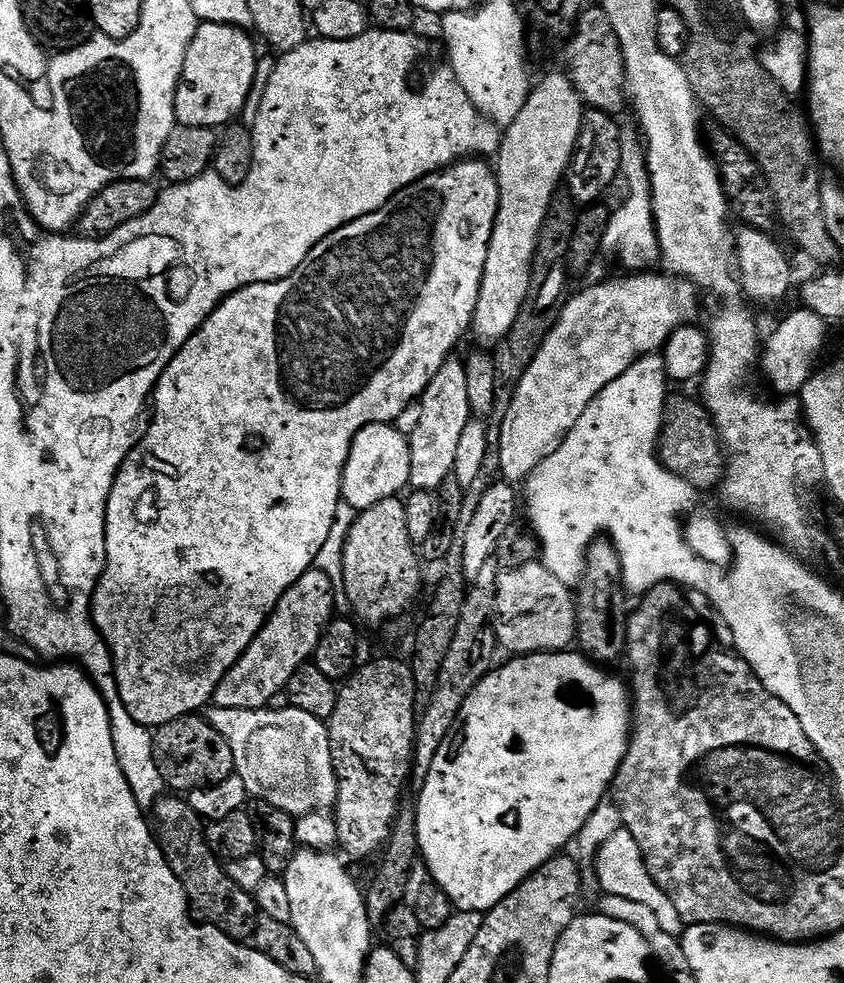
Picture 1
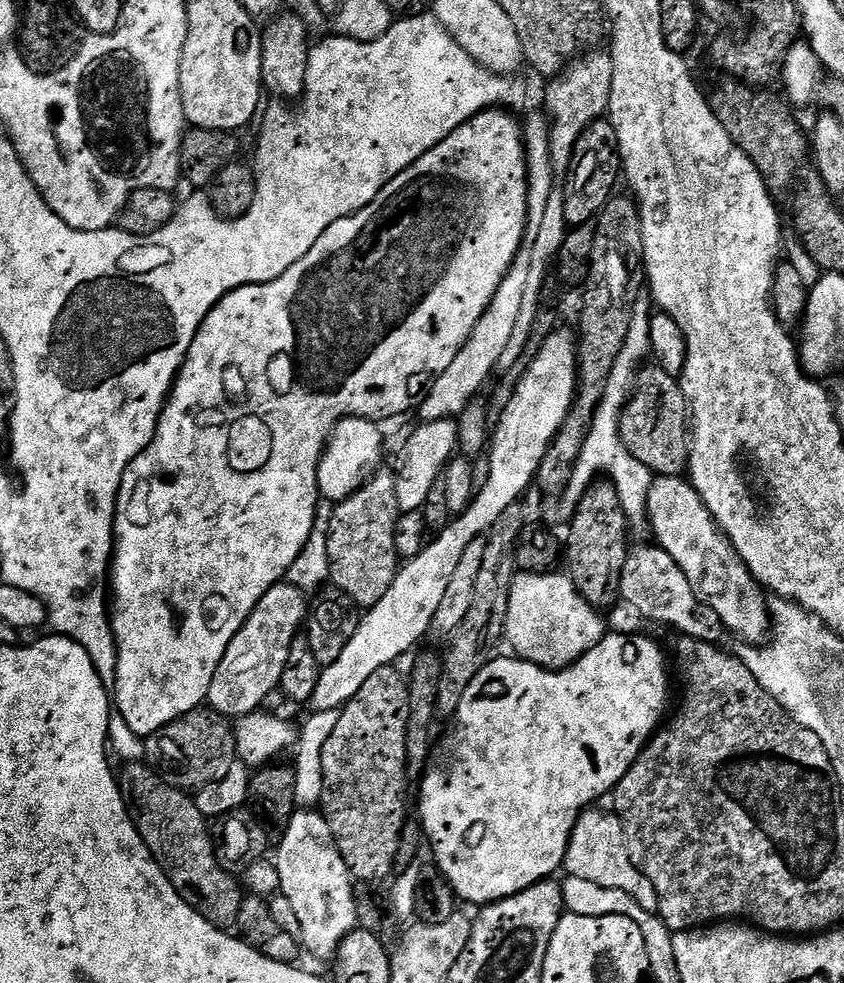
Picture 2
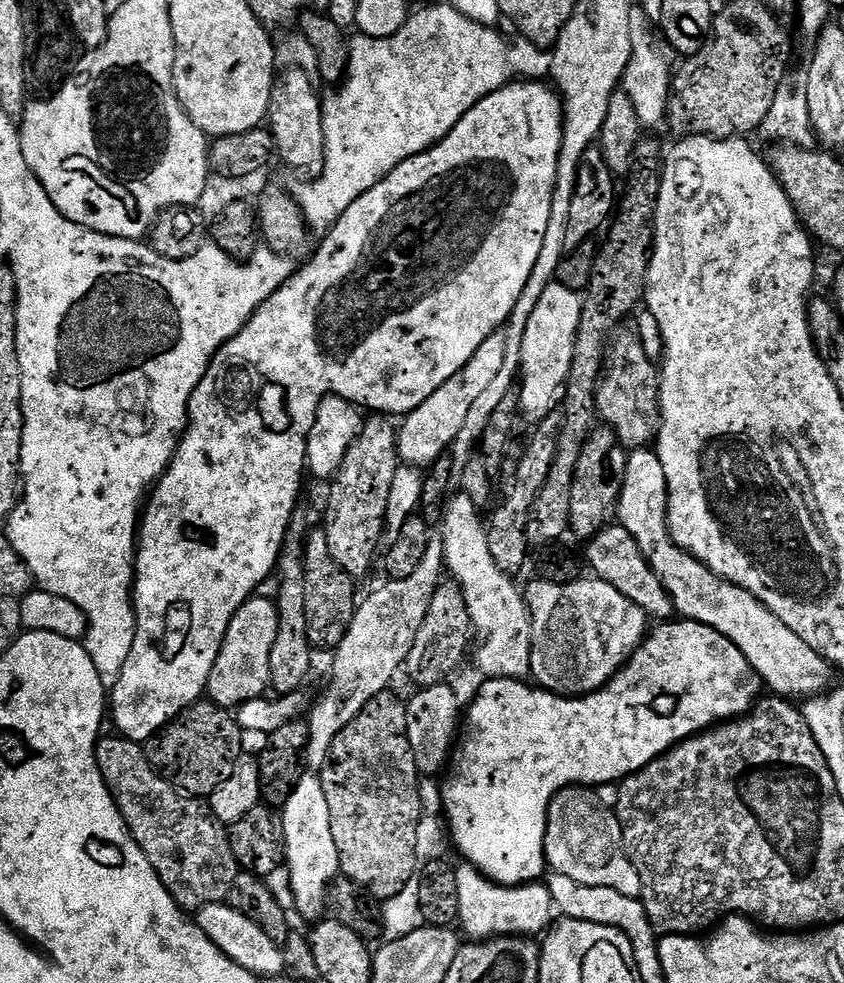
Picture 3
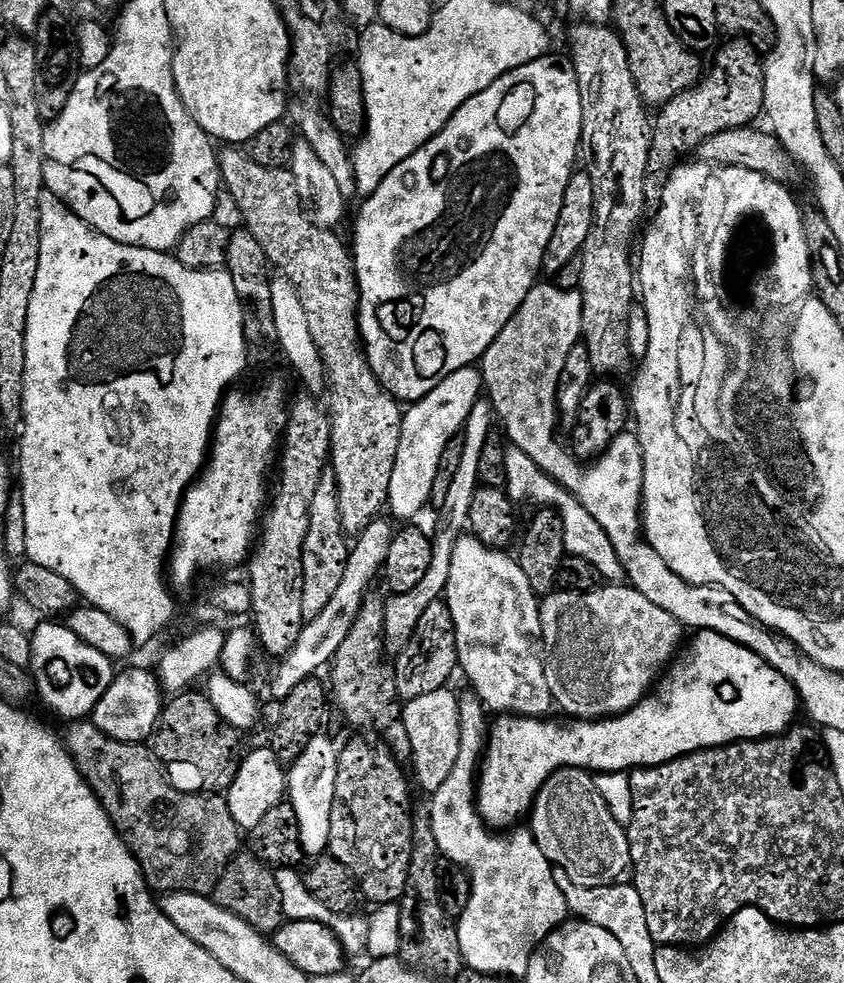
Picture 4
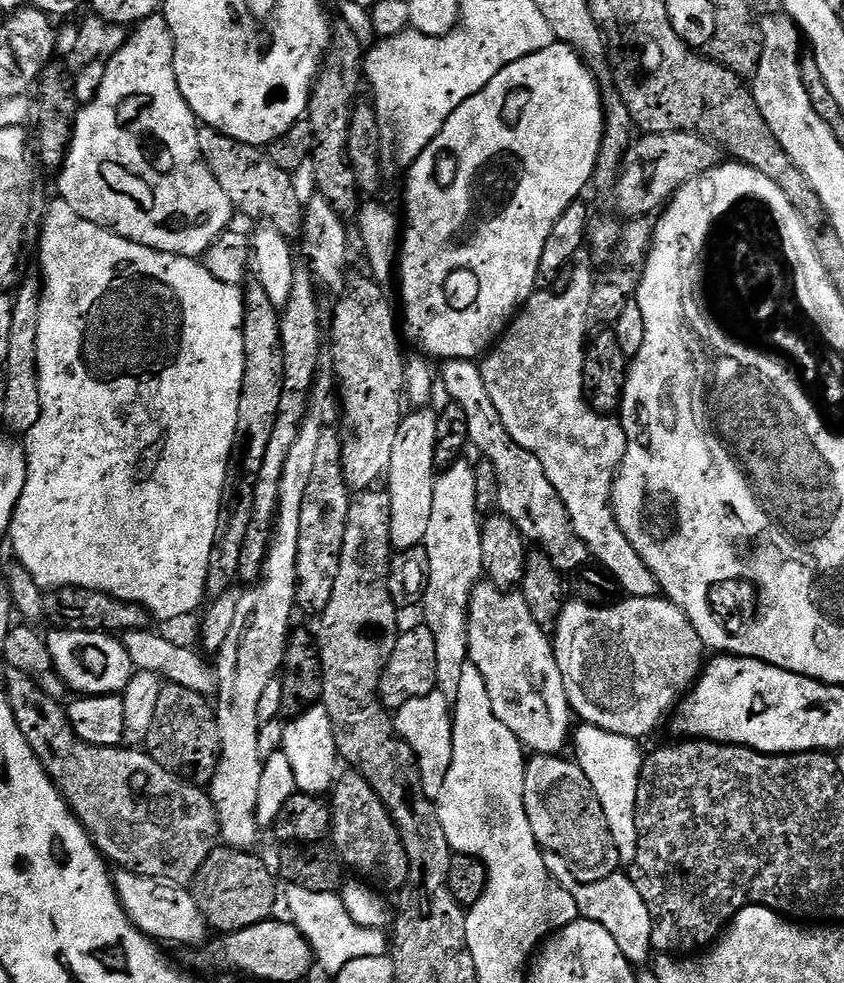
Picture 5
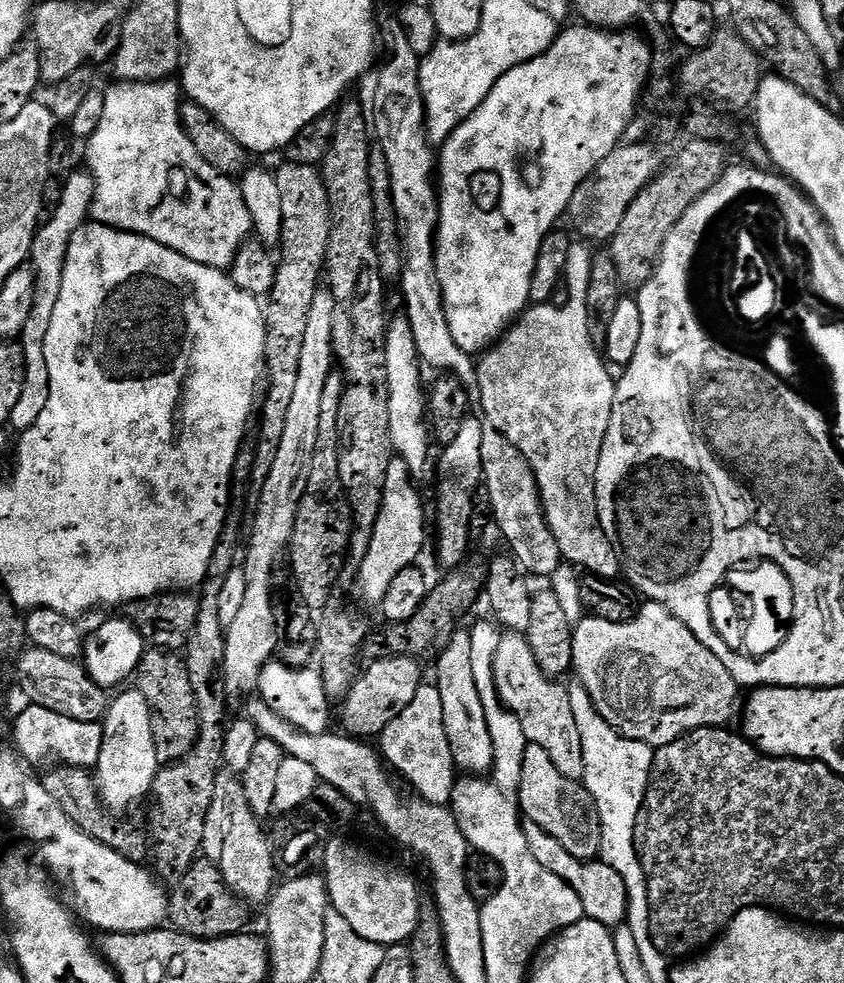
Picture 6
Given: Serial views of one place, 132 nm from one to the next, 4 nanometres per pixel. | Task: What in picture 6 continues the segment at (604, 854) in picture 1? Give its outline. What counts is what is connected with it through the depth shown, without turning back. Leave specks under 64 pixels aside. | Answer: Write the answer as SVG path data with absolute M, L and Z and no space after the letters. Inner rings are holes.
M537 744L528 745L522 762L520 810L527 820L550 834L554 842L562 842L562 846L574 854L574 858L596 860L599 857L602 828L594 798L581 781L566 778L566 774L562 774L562 770L550 762L550 754L546 754L546 750Z

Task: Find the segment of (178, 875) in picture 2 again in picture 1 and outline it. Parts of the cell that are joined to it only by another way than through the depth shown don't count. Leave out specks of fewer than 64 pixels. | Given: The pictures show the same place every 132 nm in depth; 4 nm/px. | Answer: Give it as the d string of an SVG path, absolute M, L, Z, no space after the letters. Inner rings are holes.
M165 794L152 805L150 820L166 862L170 870L174 870L174 878L182 882L184 892L188 895L188 903L194 909L195 915L203 918L211 927L222 930L232 939L247 941L252 934L252 923L258 915L256 901L253 893L243 892L228 877L225 865L208 849L204 837L206 824L202 817L189 806L187 799L176 794Z

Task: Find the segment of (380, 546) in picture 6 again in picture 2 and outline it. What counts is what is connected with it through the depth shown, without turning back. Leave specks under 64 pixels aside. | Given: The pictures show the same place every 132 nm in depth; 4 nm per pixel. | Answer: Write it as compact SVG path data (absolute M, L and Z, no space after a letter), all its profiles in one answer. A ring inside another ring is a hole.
M520 250L512 268L502 278L490 306L486 306L482 318L478 318L478 326L474 326L470 338L462 346L462 350L458 350L454 362L450 362L450 366L446 366L446 370L442 370L442 374L436 377L428 395L420 403L418 415L421 416L421 421L453 419L462 410L466 410L469 402L481 395L480 387L493 378L498 358L509 344L510 334L518 323L518 313L522 310L522 298L526 294L526 282L529 278L530 251Z

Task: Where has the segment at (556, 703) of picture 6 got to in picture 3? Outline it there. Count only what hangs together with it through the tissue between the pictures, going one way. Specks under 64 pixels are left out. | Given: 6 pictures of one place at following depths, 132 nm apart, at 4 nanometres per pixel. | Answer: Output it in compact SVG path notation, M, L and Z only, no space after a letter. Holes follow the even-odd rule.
M457 491L449 495L448 502L444 506L444 519L439 538L444 544L444 567L450 573L451 579L460 585L462 594L466 598L466 610L470 610L470 622L473 629L480 636L480 649L476 652L476 668L481 672L481 677L497 680L506 678L507 680L524 680L532 675L532 619L528 602L522 588L515 584L513 577L494 562L490 555L488 545L488 529L482 519L482 509L474 506L466 494Z

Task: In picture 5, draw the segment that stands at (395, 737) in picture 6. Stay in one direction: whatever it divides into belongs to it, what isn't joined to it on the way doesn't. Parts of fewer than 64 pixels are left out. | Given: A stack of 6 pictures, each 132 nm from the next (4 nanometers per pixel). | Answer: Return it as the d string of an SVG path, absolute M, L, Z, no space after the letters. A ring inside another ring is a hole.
M437 690L406 702L406 706L394 712L394 723L400 738L410 745L412 753L416 755L424 793L434 801L438 794L442 794L442 782L446 782L446 770L450 770L453 711L453 705Z

